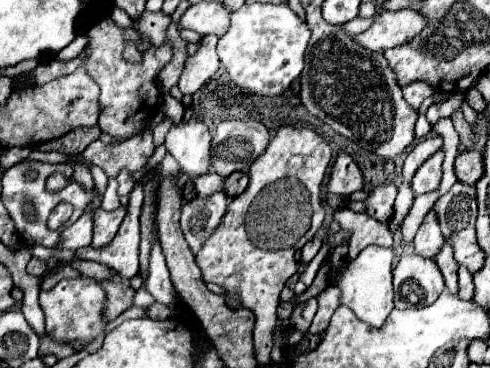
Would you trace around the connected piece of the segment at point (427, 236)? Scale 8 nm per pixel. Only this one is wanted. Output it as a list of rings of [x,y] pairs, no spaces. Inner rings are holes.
[[[432,208],[432,210],[424,216],[424,220],[422,220],[422,224],[420,224],[420,228],[418,228],[416,236],[414,236],[414,252],[422,254],[422,256],[426,256],[426,258],[434,258],[434,254],[438,252],[438,248],[440,248],[442,244],[444,244],[444,236],[442,236],[442,232],[440,232],[438,214],[436,214],[436,210]]]

